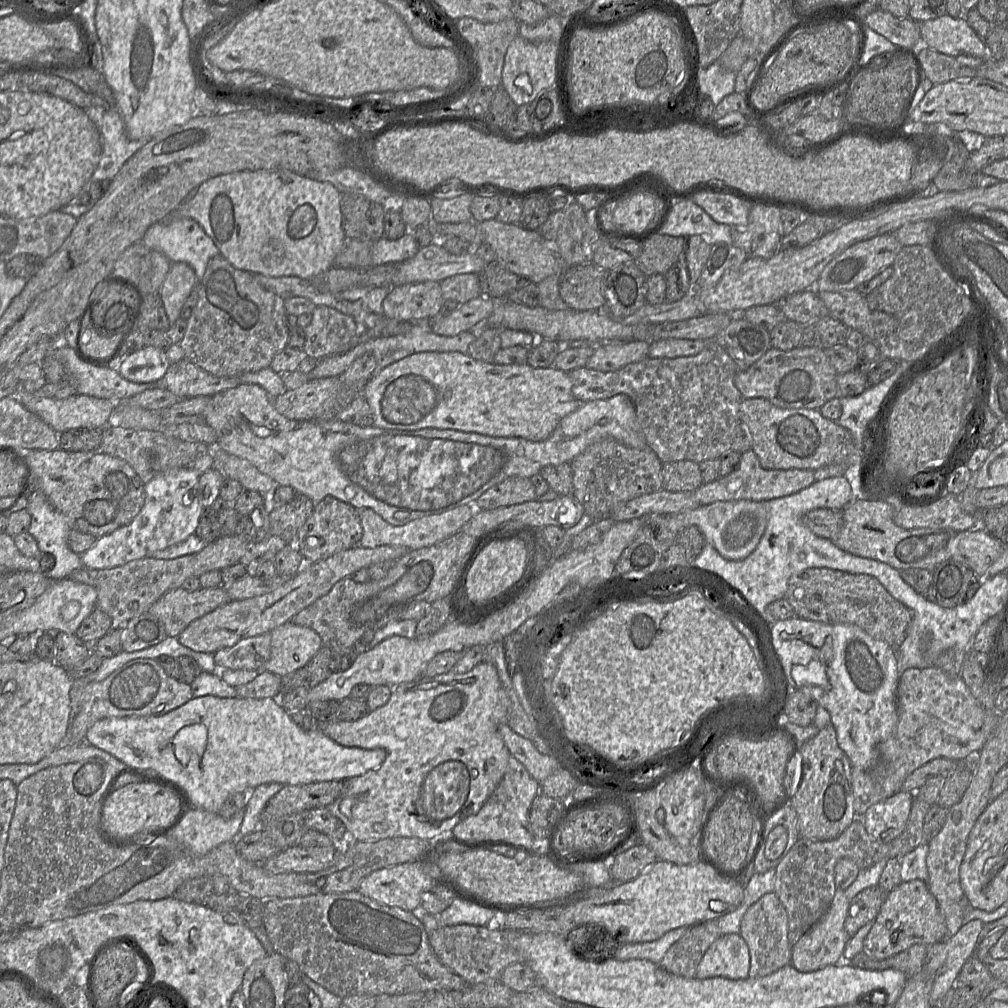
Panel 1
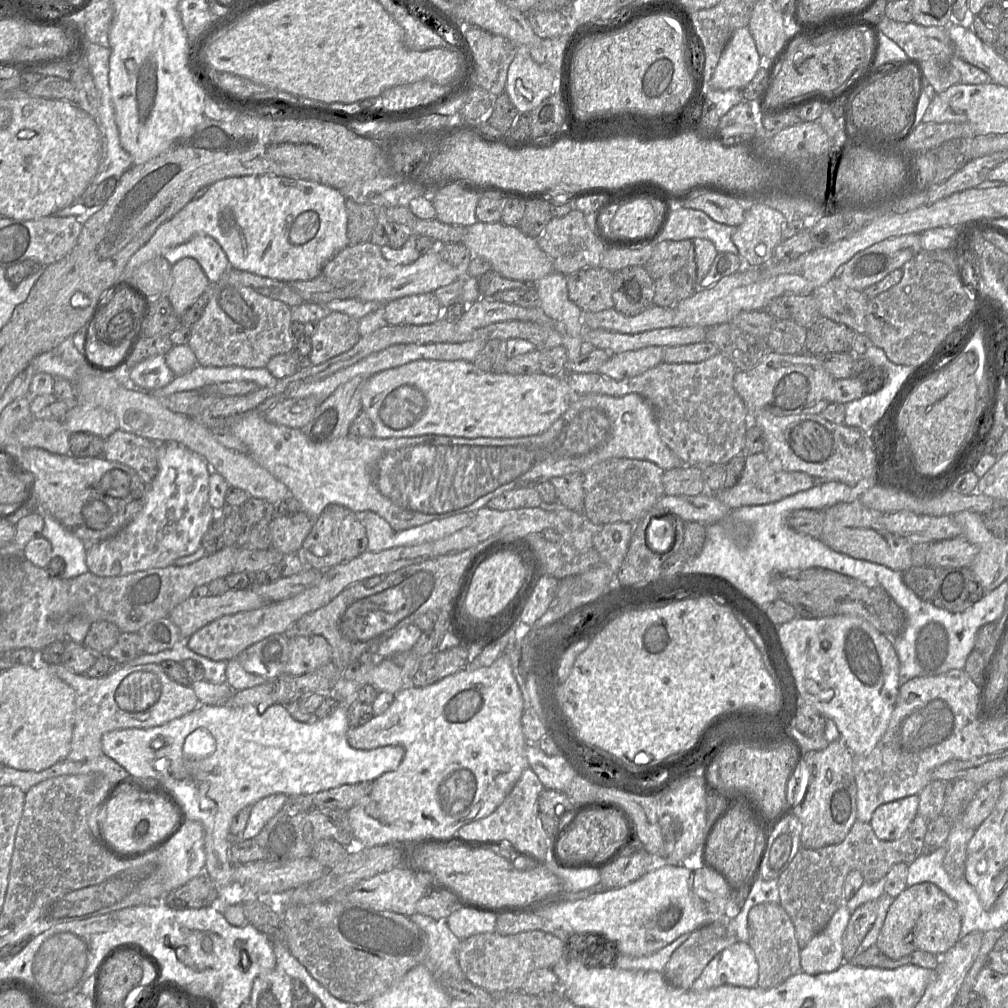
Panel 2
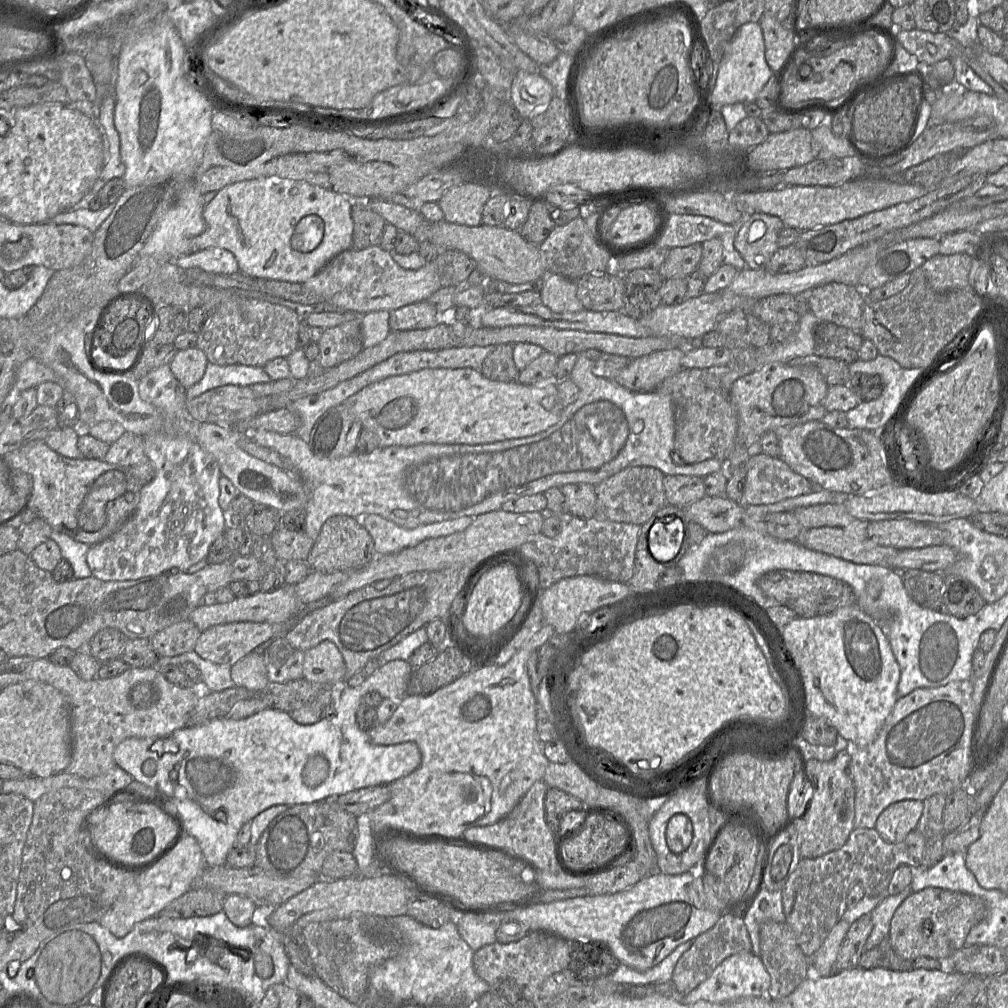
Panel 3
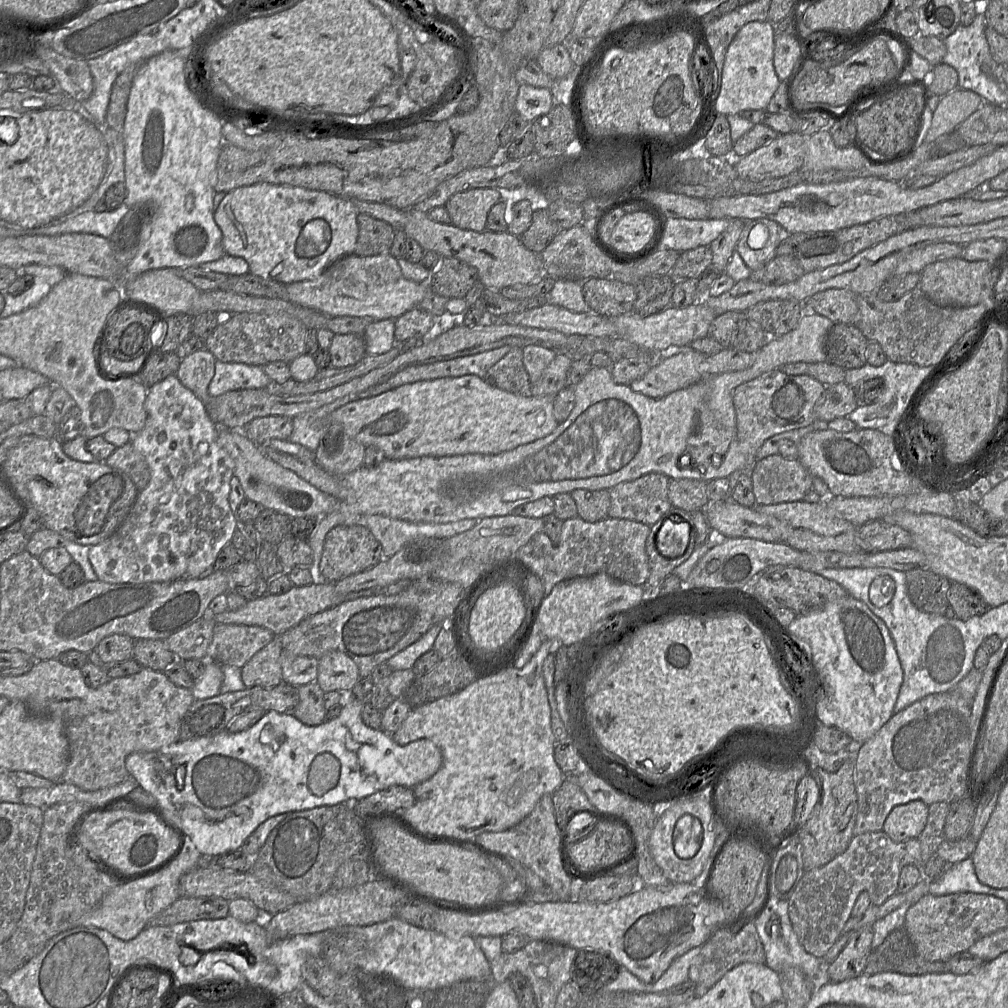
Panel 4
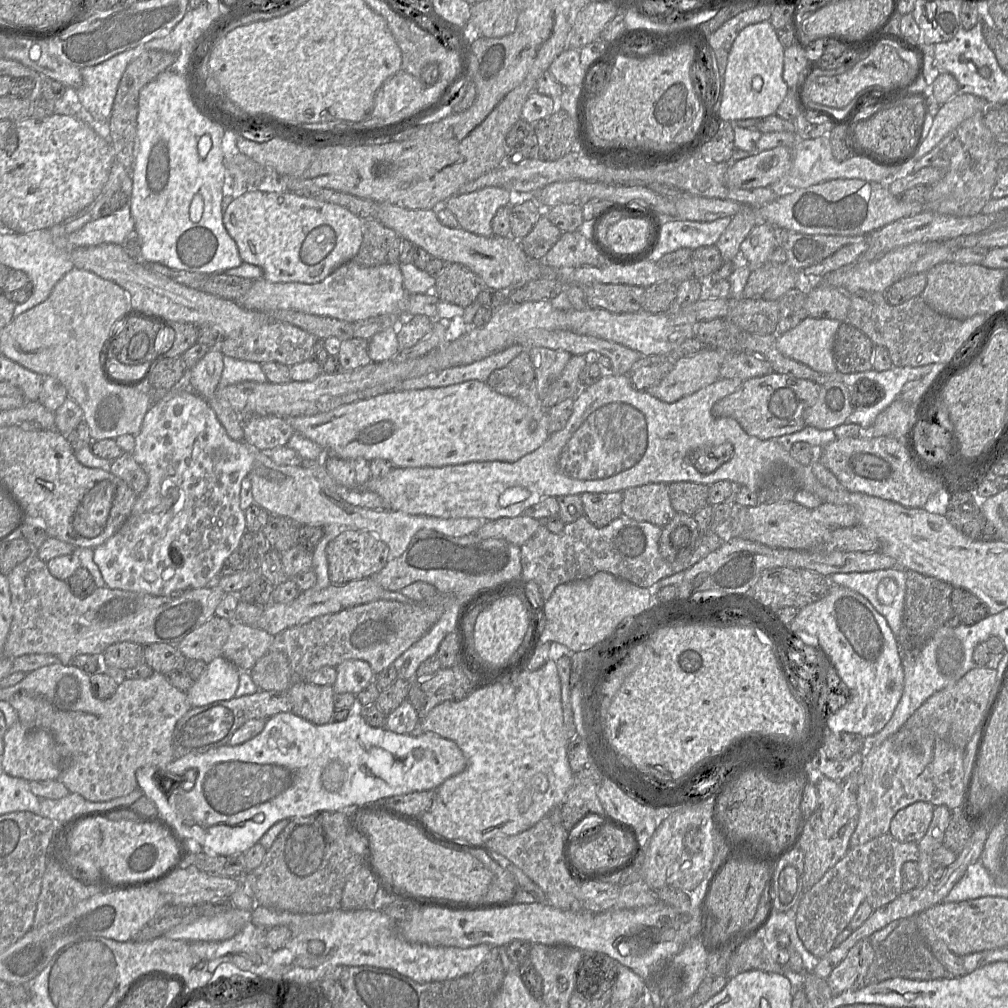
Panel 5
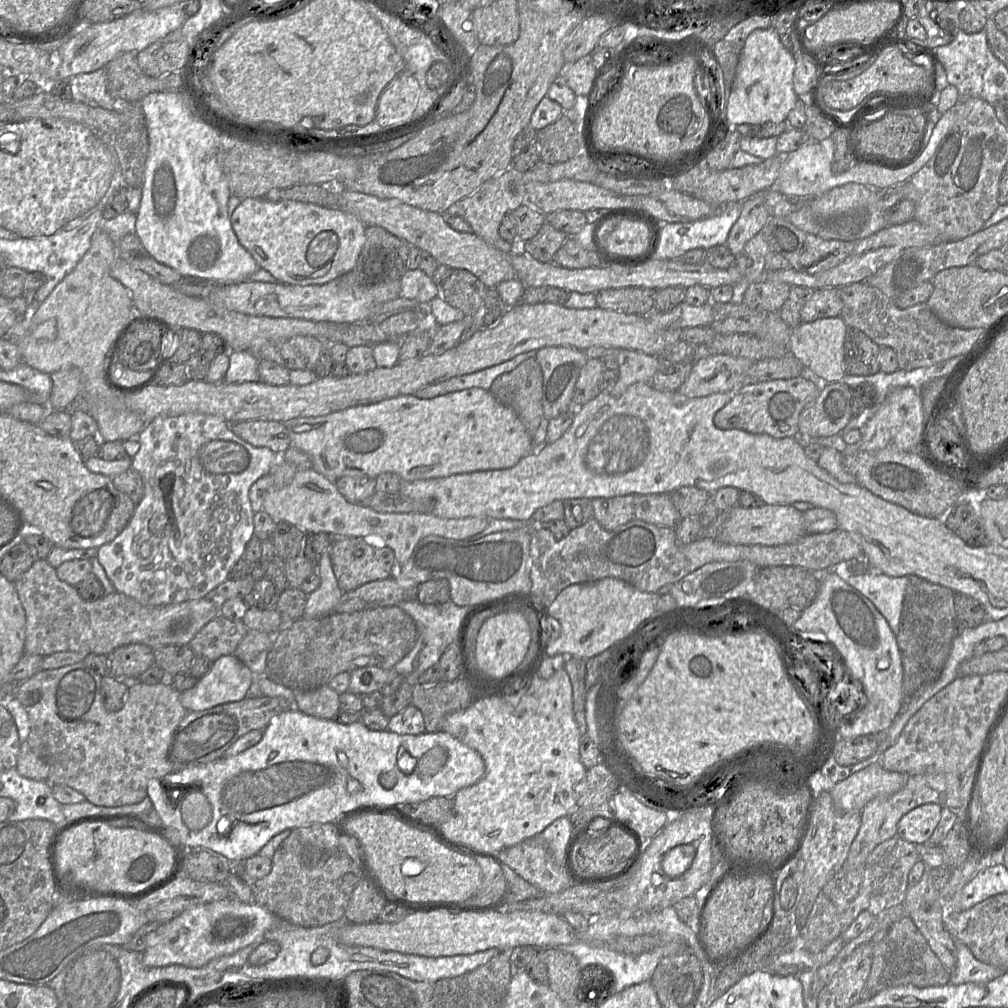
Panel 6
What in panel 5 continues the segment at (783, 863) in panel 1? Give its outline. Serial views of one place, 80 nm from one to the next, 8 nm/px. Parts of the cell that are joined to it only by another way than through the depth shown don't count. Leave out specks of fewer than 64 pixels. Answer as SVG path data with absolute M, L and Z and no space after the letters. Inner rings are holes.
M890 833L855 848L849 848L846 855L830 868L818 883L804 892L798 902L795 917L796 929L805 948L817 958L823 958L834 947L836 937L848 926L863 901L867 901L873 909L878 909L902 893L902 866L906 862L918 862L918 859L918 843L900 842Z

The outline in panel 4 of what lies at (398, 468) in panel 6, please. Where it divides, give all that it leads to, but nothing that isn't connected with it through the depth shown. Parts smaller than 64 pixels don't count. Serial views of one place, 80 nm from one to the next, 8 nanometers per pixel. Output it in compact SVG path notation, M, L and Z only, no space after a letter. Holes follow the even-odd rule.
M476 375L445 377L405 384L379 395L350 401L334 410L329 417L332 422L342 425L344 431L354 440L362 444L364 447L376 446L380 448L384 452L386 458L389 459L408 459L422 456L443 457L466 454L496 455L542 439L551 434L558 425L553 414L552 397L539 397L533 395L524 396L510 393L489 385L484 379Z

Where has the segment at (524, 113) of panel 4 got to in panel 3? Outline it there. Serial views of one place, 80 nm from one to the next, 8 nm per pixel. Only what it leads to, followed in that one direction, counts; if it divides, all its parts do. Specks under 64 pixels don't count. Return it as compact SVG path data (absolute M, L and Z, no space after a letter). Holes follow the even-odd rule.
M517 70L509 90L509 101L523 119L542 112L554 96L552 85L540 74Z

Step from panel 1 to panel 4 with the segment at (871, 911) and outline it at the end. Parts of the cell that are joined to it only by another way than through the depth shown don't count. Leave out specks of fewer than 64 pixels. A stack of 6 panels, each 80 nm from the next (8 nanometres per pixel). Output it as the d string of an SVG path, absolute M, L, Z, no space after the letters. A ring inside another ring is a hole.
M872 926L853 932L846 946L828 966L830 982L842 982L864 973L867 959L872 951Z

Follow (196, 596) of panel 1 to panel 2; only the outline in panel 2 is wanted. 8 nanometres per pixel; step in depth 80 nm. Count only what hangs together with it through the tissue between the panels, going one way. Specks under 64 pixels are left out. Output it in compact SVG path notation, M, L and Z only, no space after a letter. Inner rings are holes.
M230 589L219 596L193 597L177 605L168 618L179 628L183 640L210 622L226 615L259 609L270 600L251 589Z

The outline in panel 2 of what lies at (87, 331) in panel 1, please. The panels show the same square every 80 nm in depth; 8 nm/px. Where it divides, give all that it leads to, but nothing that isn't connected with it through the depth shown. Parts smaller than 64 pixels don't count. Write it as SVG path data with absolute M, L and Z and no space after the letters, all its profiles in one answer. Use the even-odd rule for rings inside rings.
M95 326L88 329L85 352L89 360L92 362L111 367L121 367L126 364L129 358L130 348L128 344L119 346L109 346L98 339Z

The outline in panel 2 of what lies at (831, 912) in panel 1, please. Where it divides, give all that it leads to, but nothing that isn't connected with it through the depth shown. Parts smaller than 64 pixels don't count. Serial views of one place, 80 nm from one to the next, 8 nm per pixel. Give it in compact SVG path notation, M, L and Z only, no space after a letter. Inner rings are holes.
M843 903L827 926L800 950L801 971L817 975L835 971L844 963L843 934L850 919L850 911Z

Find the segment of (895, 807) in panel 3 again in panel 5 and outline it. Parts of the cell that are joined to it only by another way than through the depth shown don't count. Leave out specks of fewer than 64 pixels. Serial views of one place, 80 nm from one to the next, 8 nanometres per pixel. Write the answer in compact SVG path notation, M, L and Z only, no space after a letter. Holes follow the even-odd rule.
M918 801L899 810L891 821L889 833L900 842L918 843L928 831L934 808L929 802Z

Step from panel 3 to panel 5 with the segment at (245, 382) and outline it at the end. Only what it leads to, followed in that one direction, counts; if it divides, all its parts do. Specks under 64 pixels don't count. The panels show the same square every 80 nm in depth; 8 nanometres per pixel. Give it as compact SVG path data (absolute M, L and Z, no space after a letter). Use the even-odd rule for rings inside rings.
M224 356L223 371L218 384L219 388L240 382L268 382L258 362L239 360Z

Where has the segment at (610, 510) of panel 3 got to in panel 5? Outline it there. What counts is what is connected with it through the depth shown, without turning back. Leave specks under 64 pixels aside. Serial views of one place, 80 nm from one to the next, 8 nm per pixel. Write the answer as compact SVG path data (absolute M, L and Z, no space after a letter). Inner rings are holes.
M650 483L632 487L622 492L622 516L636 521L666 526L675 516L668 484Z

